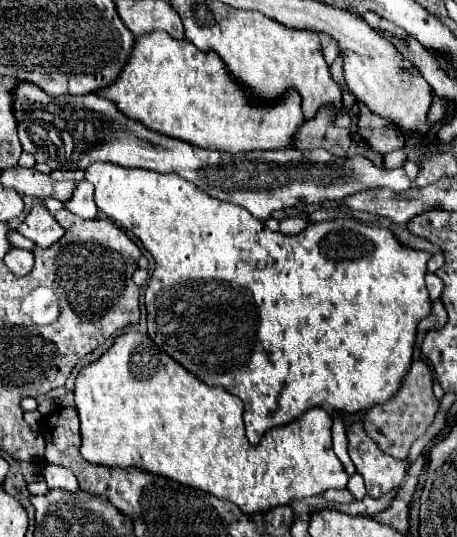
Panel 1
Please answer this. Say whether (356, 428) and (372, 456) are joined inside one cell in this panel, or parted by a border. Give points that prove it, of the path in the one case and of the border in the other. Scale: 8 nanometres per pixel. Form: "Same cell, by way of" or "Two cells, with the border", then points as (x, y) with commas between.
Same cell, by way of (372, 455)

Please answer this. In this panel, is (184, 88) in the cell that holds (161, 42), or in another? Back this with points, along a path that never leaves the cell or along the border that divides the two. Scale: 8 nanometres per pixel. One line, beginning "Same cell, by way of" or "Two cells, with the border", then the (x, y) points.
Same cell, by way of (174, 55), (174, 68), (180, 89)

